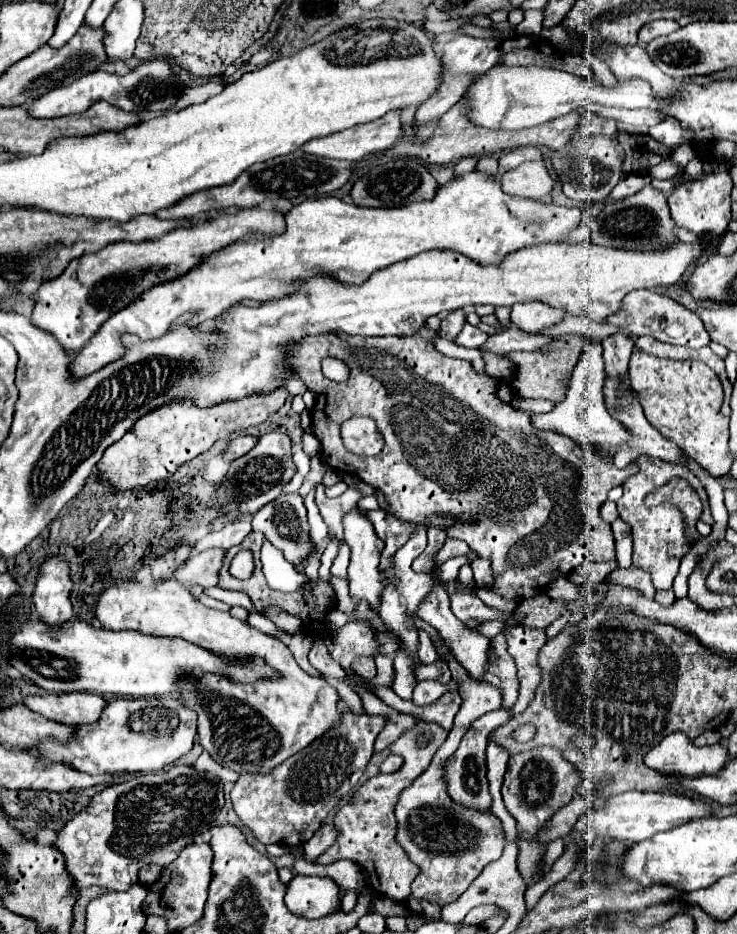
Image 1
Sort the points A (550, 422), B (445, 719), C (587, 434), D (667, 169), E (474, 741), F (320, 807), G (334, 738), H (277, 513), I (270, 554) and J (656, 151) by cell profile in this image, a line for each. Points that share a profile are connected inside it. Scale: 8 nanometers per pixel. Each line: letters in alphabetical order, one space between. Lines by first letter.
A C
B
D
E
F G
H
I
J

